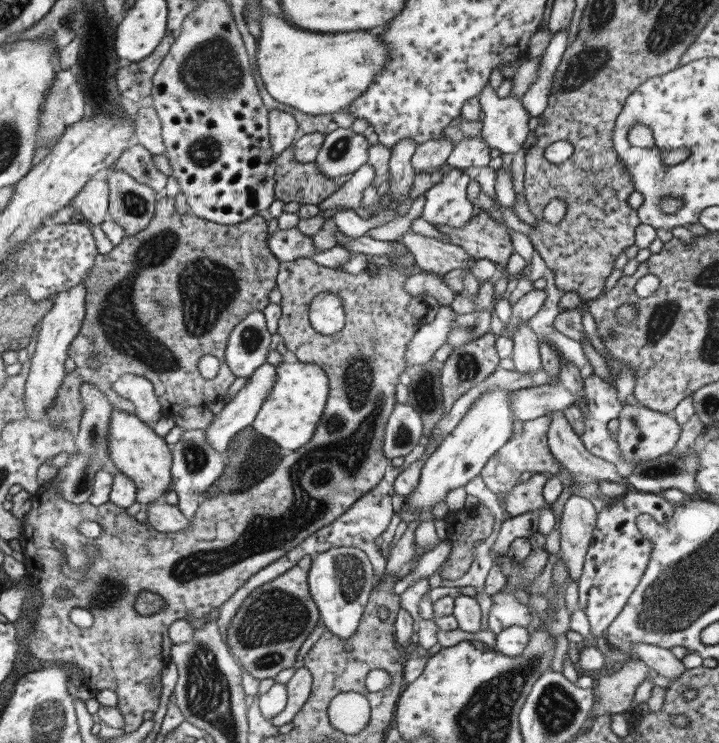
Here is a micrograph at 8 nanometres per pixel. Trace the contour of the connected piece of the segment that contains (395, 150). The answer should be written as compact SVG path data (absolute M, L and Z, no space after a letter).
M410 138L400 139L400 142L392 146L392 156L388 164L388 176L392 176L393 201L402 200L405 202L409 198L410 186L414 184L415 174L412 166L412 154L416 152L418 143Z

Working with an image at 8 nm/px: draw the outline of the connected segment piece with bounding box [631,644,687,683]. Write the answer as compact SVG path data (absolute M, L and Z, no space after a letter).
M634 644L631 652L635 658L642 660L649 669L654 670L661 677L676 683L687 670L681 660L667 648L660 648L652 644Z

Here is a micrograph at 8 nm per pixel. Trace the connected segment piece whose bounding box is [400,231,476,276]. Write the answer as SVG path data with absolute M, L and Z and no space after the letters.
M413 231L406 233L400 242L415 257L420 270L439 276L454 268L470 269L476 262L458 246Z

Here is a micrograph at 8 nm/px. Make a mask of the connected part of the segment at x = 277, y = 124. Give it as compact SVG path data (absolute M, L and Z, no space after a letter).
M269 111L269 141L276 156L292 145L299 136L296 119L287 112Z

